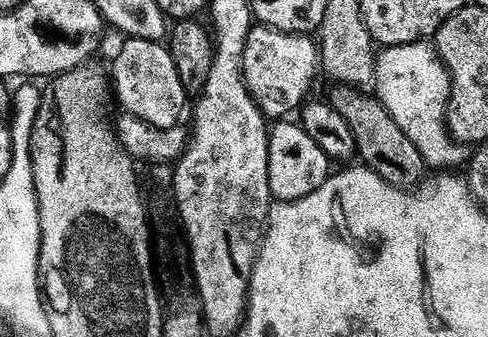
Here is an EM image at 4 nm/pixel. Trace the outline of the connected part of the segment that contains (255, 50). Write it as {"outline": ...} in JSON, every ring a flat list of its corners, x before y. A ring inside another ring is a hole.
{"outline":[[255,24,244,47,242,77,263,117,286,119,302,109,308,97,306,95,316,75,319,74,320,62,319,46,311,36,301,33,280,33,275,29,266,28,265,25]]}

